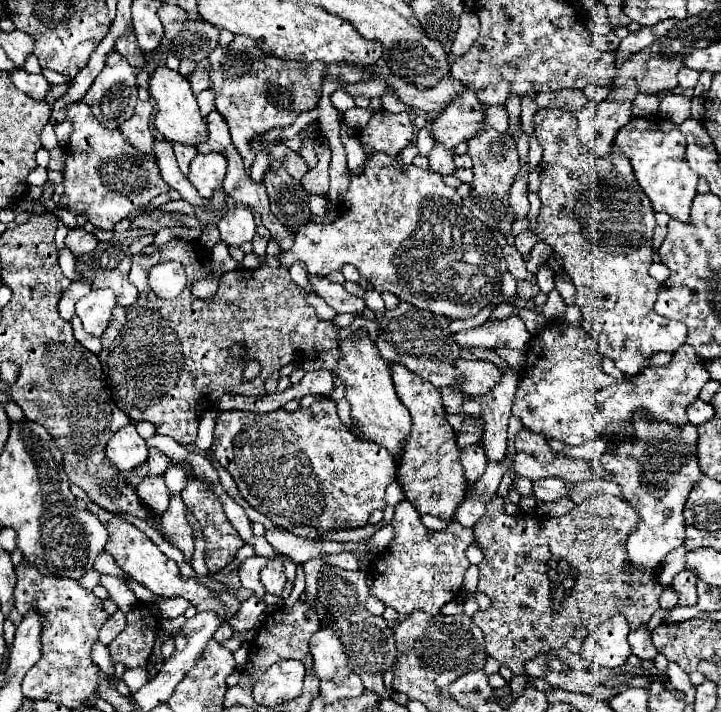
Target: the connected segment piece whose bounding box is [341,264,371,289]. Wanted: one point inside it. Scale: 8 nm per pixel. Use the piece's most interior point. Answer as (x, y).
(351, 274)

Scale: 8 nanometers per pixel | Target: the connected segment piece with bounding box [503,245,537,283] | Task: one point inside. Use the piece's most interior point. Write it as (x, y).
(515, 264)

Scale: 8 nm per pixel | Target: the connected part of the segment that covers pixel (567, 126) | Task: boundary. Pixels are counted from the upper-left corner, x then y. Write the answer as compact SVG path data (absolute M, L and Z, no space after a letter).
M539 109L533 117L533 135L537 137L539 145L543 147L543 159L541 159L541 185L539 185L539 199L541 199L541 211L539 211L539 217L537 217L537 225L535 225L535 231L537 235L555 251L563 259L563 269L565 273L571 277L571 281L575 283L577 287L577 299L575 299L575 305L581 309L583 313L583 329L593 337L597 339L599 343L599 351L603 357L609 357L613 359L615 367L619 367L623 371L623 375L627 379L635 379L649 363L649 359L657 353L675 353L683 343L685 343L685 335L687 335L687 329L685 325L681 325L679 321L669 321L667 317L661 317L655 313L653 309L653 299L657 299L657 289L659 289L659 283L649 277L647 269L649 265L653 263L651 259L651 233L655 229L655 211L651 207L651 201L645 197L643 189L639 187L637 179L635 179L635 173L633 173L633 167L629 163L629 159L621 153L615 153L615 151L609 151L609 155L605 157L599 157L593 149L589 149L587 145L583 145L577 137L577 117L573 111L565 111L565 109Z

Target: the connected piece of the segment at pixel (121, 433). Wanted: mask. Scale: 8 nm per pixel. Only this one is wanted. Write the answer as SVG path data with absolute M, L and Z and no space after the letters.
M133 423L121 427L105 447L105 455L117 471L131 471L147 459L145 441L139 437Z

